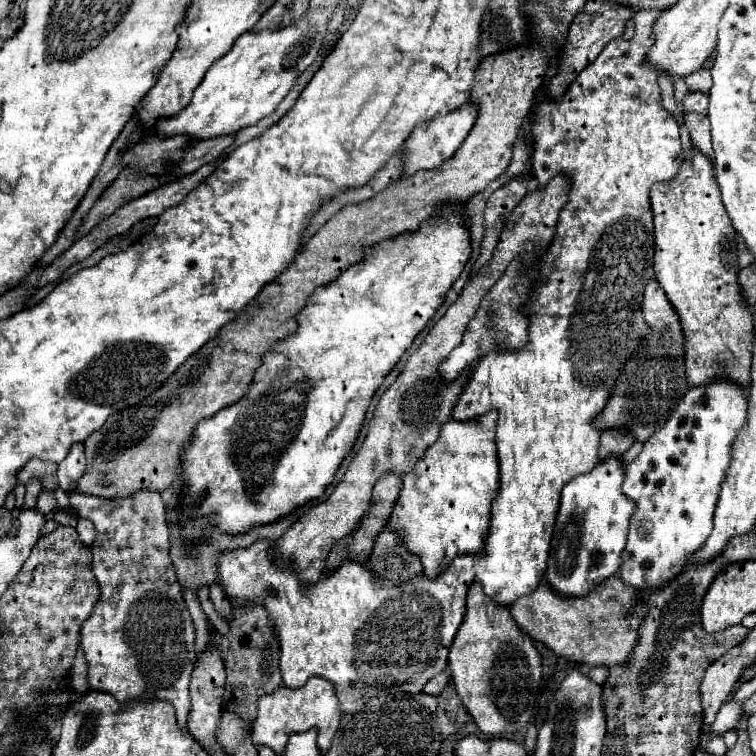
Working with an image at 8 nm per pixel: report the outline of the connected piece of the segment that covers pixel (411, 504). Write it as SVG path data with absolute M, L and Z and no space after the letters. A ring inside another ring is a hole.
M490 411L478 419L472 419L472 421L454 421L450 419L442 431L440 431L440 437L434 445L430 445L424 453L424 457L414 465L414 469L410 473L406 473L402 477L402 489L400 489L400 497L396 501L396 507L390 515L390 529L400 533L408 545L408 551L410 553L416 553L424 565L424 575L426 577L436 577L440 573L444 573L444 569L448 569L448 565L452 563L452 559L456 555L484 555L484 545L486 545L486 535L488 535L488 529L490 529L490 507L492 507L492 501L498 497L498 485L500 485L500 461L498 461L498 449L496 449L496 411Z

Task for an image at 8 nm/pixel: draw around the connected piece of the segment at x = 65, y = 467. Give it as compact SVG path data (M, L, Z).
M76 443L68 451L68 457L58 465L58 483L64 491L76 489L76 481L84 475L86 469L86 457L84 457L84 445Z

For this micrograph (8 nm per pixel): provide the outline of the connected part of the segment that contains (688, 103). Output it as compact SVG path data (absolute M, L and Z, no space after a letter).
M688 93L682 105L686 113L700 113L700 115L708 113L708 97L704 93Z

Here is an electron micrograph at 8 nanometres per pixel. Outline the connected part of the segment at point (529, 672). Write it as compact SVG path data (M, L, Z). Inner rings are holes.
M476 581L466 595L466 615L452 641L448 667L464 707L482 733L514 733L530 721L542 681L540 653L532 639L514 623L508 609L494 603Z

